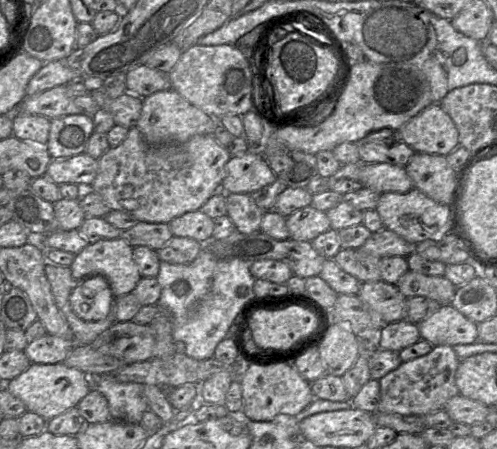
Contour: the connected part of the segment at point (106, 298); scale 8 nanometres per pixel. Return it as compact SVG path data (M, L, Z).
M90 277L77 284L70 294L70 305L74 313L85 321L104 319L115 301L108 281L98 289L90 289Z

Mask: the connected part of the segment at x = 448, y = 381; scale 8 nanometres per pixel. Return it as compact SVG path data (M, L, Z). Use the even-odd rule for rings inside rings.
M437 345L421 357L402 362L379 380L380 401L376 412L420 416L444 410L446 403L459 394L455 373L459 365L452 346Z

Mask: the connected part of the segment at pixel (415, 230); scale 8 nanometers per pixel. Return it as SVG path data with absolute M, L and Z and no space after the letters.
M417 188L406 193L384 192L380 195L376 211L387 228L410 243L428 239L440 240L448 233L449 212L446 204L441 204Z

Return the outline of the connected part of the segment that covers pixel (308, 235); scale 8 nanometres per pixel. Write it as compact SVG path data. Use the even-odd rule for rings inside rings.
M312 206L300 208L286 217L290 239L311 242L331 228L326 212Z

